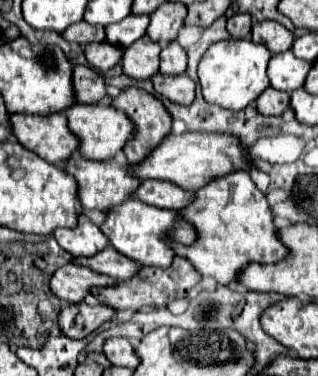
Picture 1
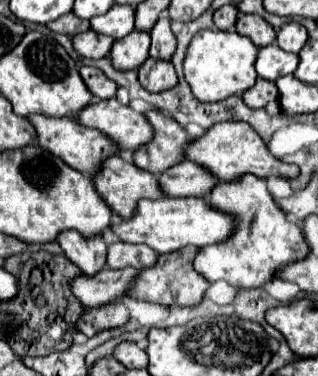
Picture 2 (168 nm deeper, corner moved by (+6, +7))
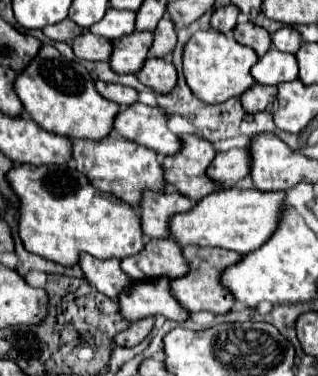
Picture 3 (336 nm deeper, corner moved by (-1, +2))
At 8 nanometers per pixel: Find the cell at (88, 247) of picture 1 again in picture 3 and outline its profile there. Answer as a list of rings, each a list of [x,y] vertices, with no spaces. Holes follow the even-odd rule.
[[[81,253],[79,267],[83,269],[85,279],[111,299],[117,299],[117,295],[131,283],[131,279],[121,271],[119,259],[99,261],[87,253]]]

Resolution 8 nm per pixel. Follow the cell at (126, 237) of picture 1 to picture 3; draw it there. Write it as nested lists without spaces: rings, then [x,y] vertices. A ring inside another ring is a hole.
[[[223,189],[209,193],[195,203],[193,209],[177,213],[169,219],[169,237],[179,245],[197,247],[223,247],[237,253],[259,249],[277,229],[277,219],[283,209],[283,193],[263,193],[257,189]]]

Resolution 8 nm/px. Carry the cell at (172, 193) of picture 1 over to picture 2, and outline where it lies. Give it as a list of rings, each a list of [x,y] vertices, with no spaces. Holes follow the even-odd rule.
[[[192,160],[168,168],[164,174],[158,176],[158,182],[166,196],[208,198],[208,194],[216,186],[216,178],[208,176],[208,172],[198,168],[198,164],[192,164]]]

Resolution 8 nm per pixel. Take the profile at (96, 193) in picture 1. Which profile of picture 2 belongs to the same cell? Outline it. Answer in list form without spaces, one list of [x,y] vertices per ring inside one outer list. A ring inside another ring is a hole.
[[[112,156],[104,162],[104,168],[94,176],[94,186],[106,204],[122,218],[134,216],[138,200],[156,200],[164,196],[154,174],[120,156]]]

